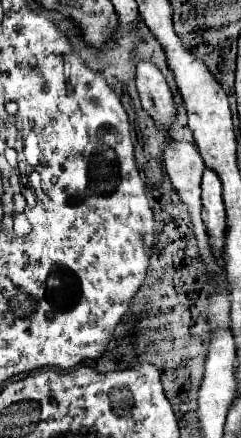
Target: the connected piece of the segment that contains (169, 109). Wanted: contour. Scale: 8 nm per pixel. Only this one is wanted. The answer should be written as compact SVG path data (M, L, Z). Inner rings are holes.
M141 60L137 62L135 78L137 78L137 92L145 112L155 118L161 130L169 130L177 110L173 104L173 94L165 82L165 76L153 62Z

